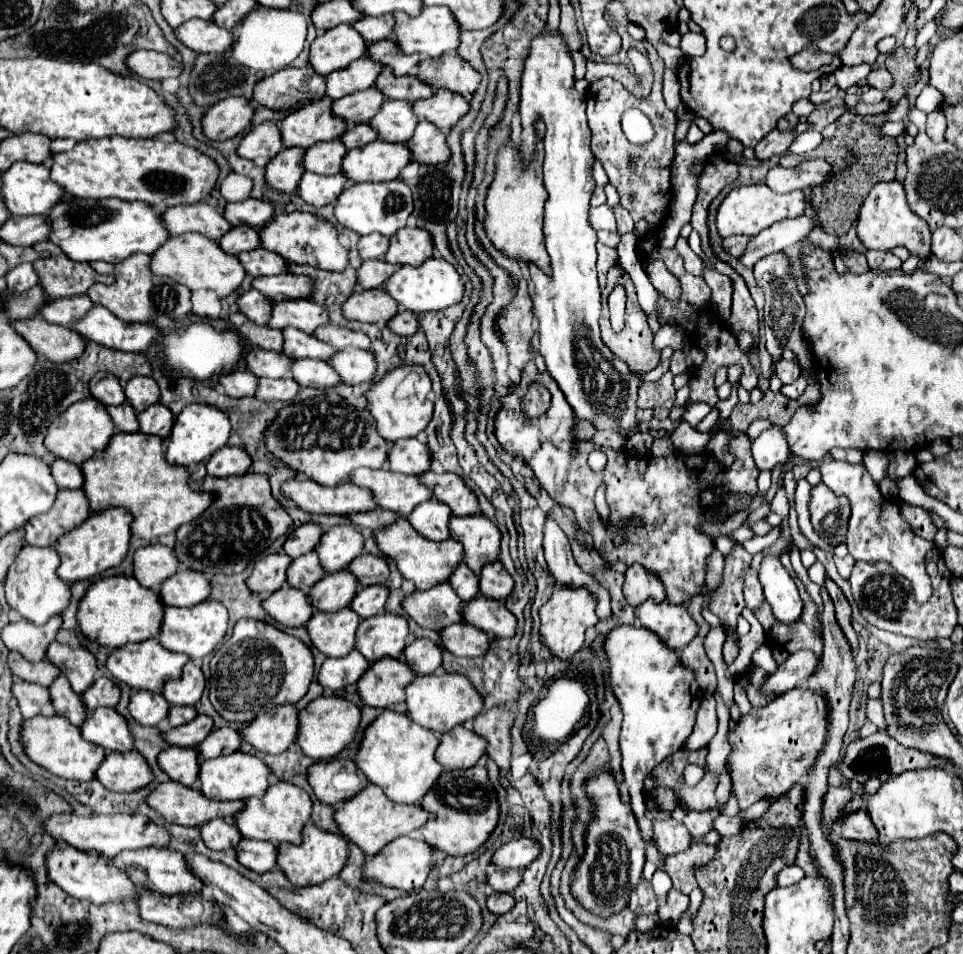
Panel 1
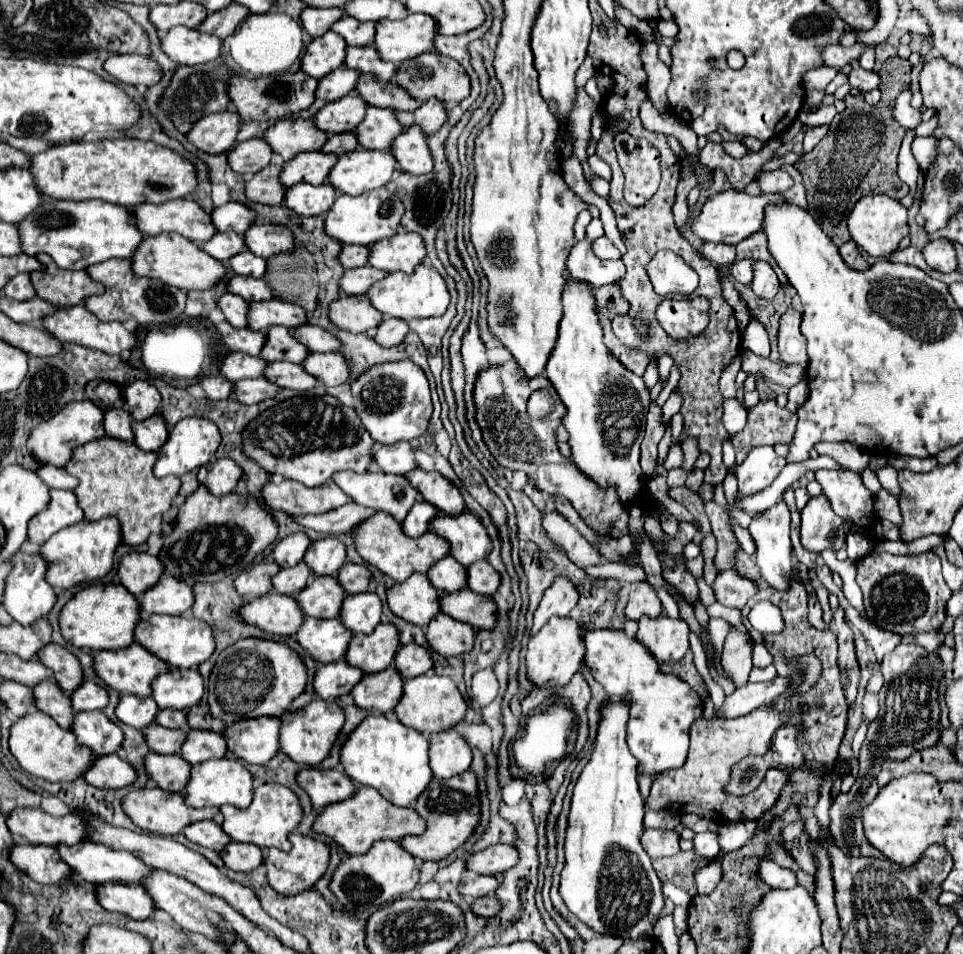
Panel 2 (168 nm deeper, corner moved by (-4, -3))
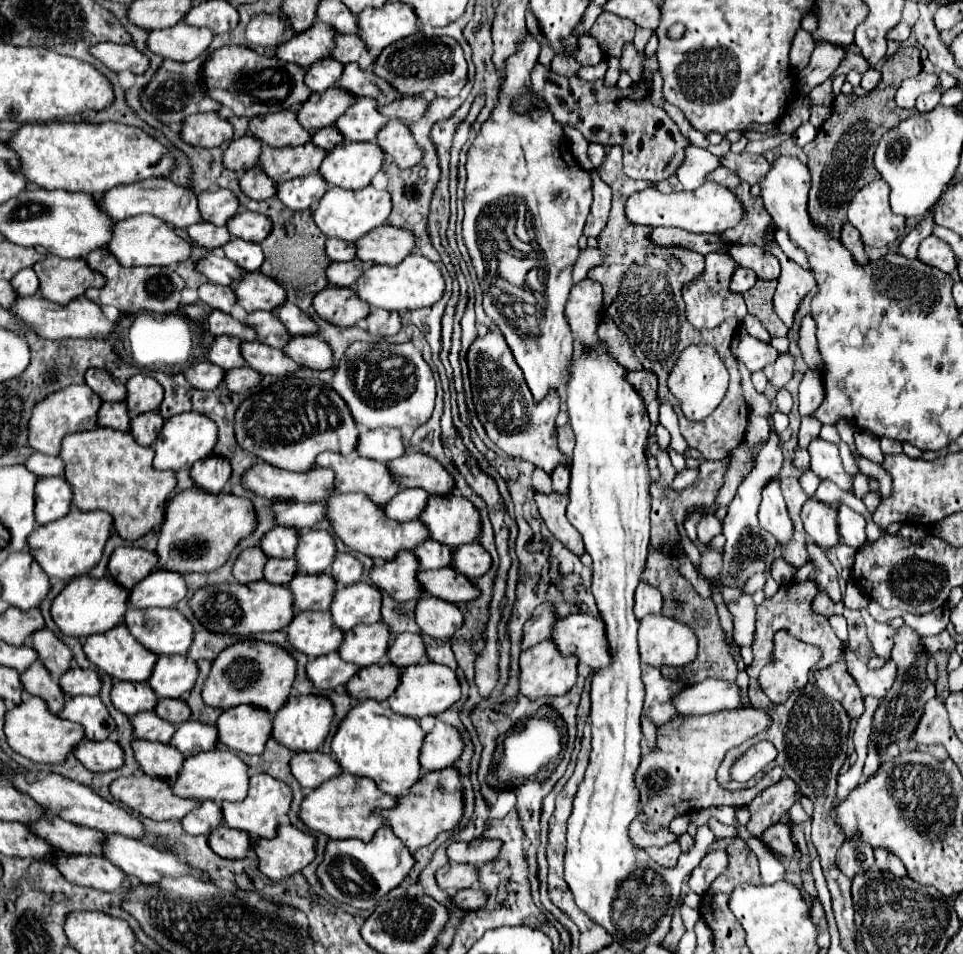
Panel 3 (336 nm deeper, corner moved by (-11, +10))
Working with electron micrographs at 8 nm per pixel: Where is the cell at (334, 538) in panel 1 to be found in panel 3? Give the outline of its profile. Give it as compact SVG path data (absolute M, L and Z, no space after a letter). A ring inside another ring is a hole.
M301 531L299 533L299 543L295 549L295 559L297 559L297 571L301 573L323 573L331 567L335 559L335 543L331 533L327 531Z

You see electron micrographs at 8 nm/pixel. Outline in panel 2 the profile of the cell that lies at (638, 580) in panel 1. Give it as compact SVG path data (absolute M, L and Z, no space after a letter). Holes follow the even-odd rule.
M632 582L630 588L630 600L626 604L626 616L630 620L638 620L640 616L660 616L662 614L662 602L656 594L656 590L648 582Z

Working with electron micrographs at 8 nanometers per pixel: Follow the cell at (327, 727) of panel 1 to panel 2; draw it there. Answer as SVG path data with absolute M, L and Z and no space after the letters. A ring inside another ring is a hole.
M320 698L312 700L308 706L284 716L280 732L280 750L298 764L318 766L330 754L340 730L344 728L344 720L344 710L336 702L326 702Z

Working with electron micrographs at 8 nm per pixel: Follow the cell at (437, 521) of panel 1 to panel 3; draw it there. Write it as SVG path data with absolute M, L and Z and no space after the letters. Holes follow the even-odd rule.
M401 489L391 503L383 505L383 513L393 521L413 521L419 519L423 507L427 505L427 493L421 489Z

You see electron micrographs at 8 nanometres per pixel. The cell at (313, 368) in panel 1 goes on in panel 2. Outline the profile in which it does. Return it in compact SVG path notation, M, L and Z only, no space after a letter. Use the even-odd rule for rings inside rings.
M288 362L268 364L268 368L264 370L264 376L270 382L278 384L280 388L292 388L300 392L308 392L318 384L318 380L312 378L312 374L304 372L300 364L288 364Z

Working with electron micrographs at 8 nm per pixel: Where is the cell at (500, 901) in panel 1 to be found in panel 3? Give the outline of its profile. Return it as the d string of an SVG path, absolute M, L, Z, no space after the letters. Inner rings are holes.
M463 889L463 891L457 891L455 895L451 895L451 899L453 899L453 905L457 905L459 909L475 911L485 905L487 895L479 889Z

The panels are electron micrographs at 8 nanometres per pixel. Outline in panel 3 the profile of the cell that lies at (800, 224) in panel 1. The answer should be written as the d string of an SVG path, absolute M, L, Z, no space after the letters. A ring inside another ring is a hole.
M737 267L737 271L731 277L729 287L731 287L733 293L745 293L745 291L749 291L755 285L755 281L757 281L757 275L753 271Z

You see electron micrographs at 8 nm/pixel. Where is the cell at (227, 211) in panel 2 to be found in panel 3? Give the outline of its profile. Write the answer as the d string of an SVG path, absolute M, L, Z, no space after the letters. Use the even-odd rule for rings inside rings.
M217 189L217 191L201 191L197 195L199 201L199 213L201 219L213 225L225 225L229 217L237 213L237 197L227 191L227 189Z

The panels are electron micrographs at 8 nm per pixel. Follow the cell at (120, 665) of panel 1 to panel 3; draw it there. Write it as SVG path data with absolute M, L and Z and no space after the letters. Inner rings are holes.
M119 623L119 627L113 627L103 635L87 637L83 641L83 653L93 665L97 665L107 675L119 681L147 681L151 675L151 667L155 667L155 659L157 659L151 651L143 649L143 645L139 645L139 641L131 637L125 623Z

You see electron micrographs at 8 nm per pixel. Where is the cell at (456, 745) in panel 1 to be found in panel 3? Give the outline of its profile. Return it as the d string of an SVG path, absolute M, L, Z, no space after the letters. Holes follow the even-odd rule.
M435 721L431 733L425 735L425 743L421 747L419 765L423 771L439 771L451 767L453 761L461 755L463 741L455 727Z

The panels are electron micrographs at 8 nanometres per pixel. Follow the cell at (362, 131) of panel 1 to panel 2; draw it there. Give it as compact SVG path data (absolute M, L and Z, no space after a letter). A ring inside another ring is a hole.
M342 132L342 134L332 134L326 144L324 144L324 152L334 152L334 154L346 154L346 152L354 152L358 148L356 144L356 136L352 136L352 132Z

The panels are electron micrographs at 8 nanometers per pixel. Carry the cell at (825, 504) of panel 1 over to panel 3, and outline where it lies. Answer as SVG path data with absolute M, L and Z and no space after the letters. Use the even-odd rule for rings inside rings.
M809 499L801 509L801 521L807 535L819 545L823 551L829 551L839 543L835 507Z

